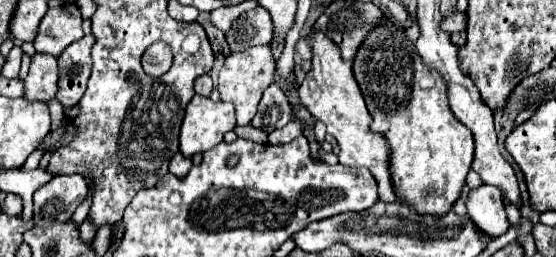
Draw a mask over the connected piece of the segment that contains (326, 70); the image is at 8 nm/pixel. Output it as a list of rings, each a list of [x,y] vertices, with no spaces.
[[[310,29],[306,35],[306,41],[312,49],[312,69],[306,73],[302,85],[298,87],[300,103],[310,111],[310,115],[318,121],[322,121],[332,137],[338,139],[340,145],[340,163],[348,167],[366,167],[378,181],[380,199],[390,203],[398,197],[392,195],[392,183],[388,177],[388,145],[384,145],[382,137],[374,137],[370,127],[370,113],[366,109],[366,101],[362,97],[362,91],[354,79],[352,61],[344,61],[340,57],[340,49],[334,41],[324,35],[324,31]]]

